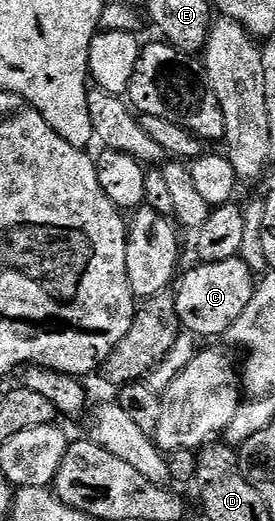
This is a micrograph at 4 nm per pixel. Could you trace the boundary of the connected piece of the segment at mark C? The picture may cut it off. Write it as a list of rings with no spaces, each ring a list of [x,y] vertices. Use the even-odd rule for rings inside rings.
[[[242,257],[221,260],[220,262],[203,262],[196,270],[180,277],[177,282],[179,291],[175,294],[174,317],[191,334],[200,339],[215,340],[218,334],[234,327],[255,296],[257,274]]]

